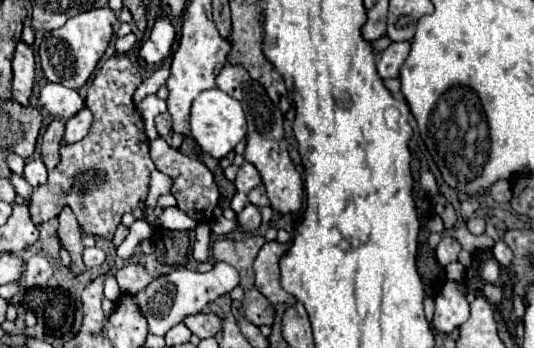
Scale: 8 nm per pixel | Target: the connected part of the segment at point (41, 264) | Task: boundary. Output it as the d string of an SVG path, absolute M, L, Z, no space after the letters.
M34 255L26 261L24 285L26 287L46 287L52 273L54 273L54 267L50 265L50 261L42 255Z

